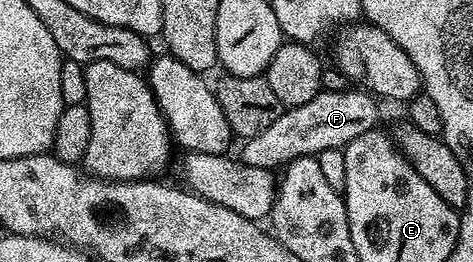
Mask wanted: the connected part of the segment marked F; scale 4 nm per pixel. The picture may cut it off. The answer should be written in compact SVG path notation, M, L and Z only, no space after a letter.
M355 86L348 87L345 92L321 91L313 102L283 111L277 122L261 130L261 134L246 137L242 141L242 163L249 168L277 170L302 156L318 157L320 152L330 148L344 149L353 138L372 131L378 125L375 124L379 120L378 103L380 101L372 93Z

